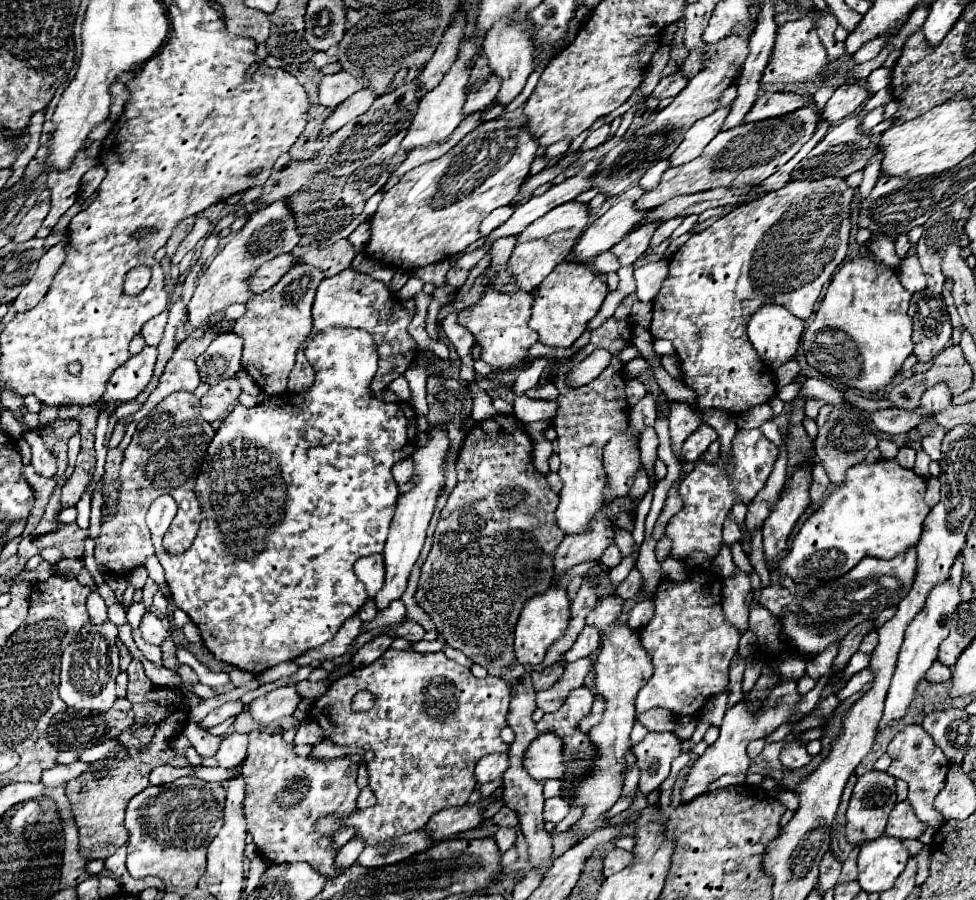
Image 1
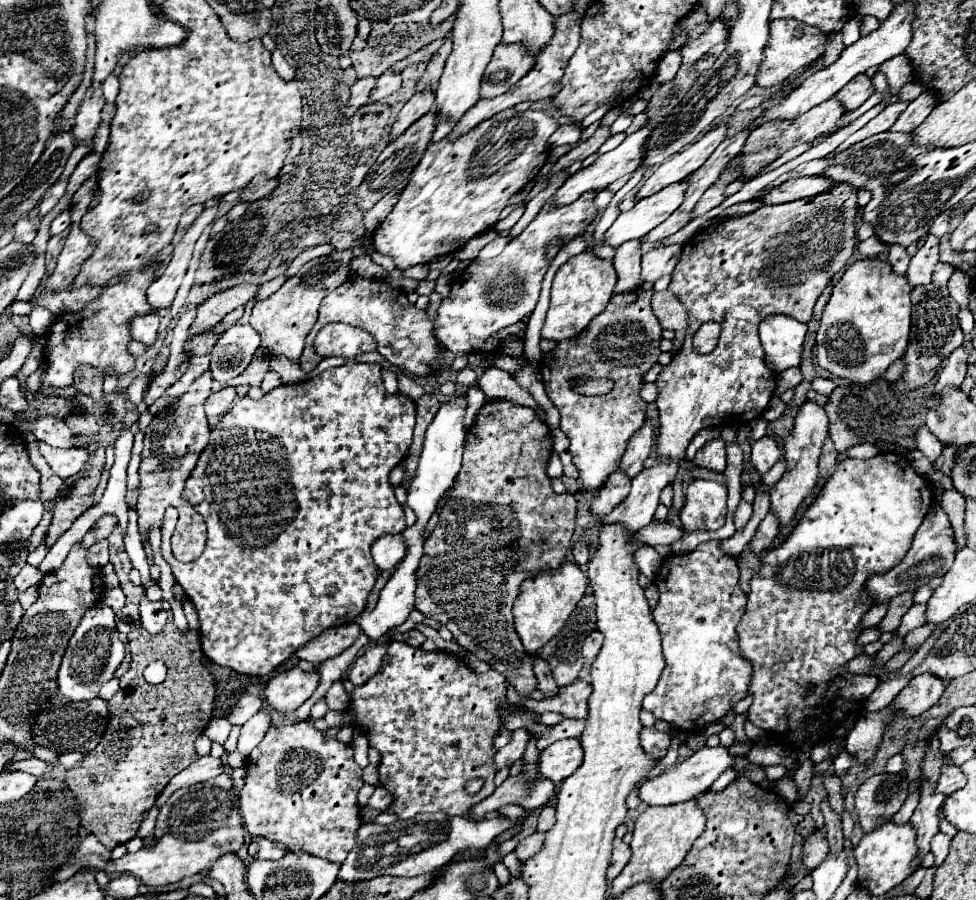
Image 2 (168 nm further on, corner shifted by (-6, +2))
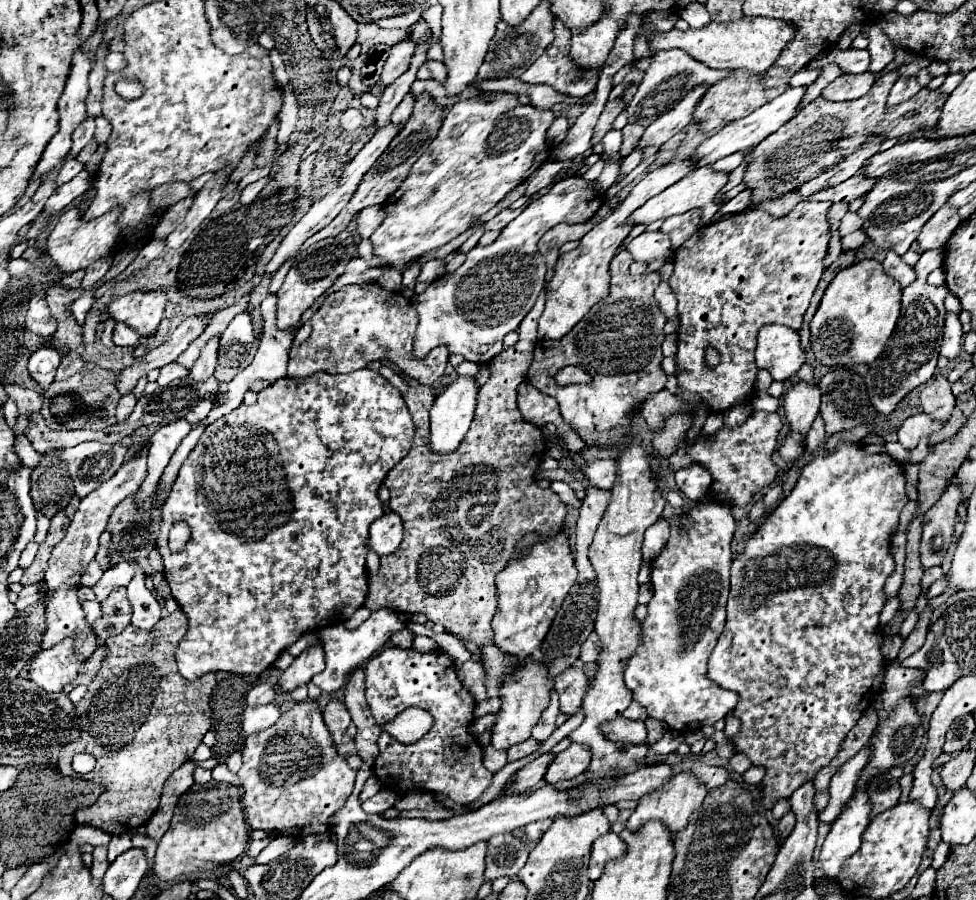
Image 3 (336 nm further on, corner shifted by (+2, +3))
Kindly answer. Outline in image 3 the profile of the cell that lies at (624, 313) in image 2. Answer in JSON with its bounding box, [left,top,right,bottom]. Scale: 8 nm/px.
[527,252,667,446]

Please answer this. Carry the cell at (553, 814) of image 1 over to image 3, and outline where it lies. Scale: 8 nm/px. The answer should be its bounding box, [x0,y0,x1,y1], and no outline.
[525,820,553,842]

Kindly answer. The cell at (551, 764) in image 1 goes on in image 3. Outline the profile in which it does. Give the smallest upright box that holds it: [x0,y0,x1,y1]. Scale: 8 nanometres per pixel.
[545,742,589,784]

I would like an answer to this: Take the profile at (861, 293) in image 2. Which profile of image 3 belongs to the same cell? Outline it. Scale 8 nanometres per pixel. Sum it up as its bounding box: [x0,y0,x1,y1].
[811,260,901,366]

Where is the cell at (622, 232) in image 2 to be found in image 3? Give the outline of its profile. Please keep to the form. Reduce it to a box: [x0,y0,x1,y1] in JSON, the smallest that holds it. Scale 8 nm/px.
[627,166,727,226]

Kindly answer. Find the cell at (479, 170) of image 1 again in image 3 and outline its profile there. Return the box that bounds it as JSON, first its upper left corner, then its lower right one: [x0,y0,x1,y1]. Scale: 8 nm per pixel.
[371,92,555,272]

